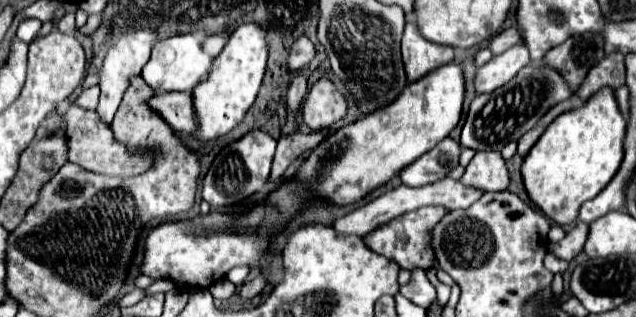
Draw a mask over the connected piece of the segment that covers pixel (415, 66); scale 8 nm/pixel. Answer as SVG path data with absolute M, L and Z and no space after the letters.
M413 23L405 25L401 53L403 53L403 65L405 65L405 73L407 73L409 83L413 83L413 81L425 77L427 73L453 61L451 47L437 45L437 43L423 39Z

